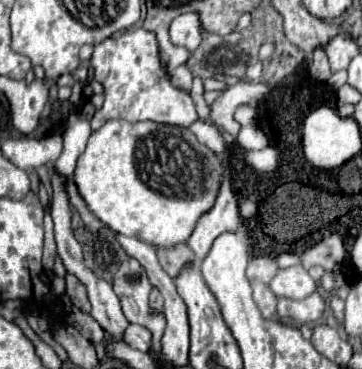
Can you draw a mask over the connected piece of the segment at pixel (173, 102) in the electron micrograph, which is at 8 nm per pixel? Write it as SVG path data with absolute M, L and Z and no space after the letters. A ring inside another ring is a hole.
M134 27L118 37L108 37L102 43L94 45L92 71L94 81L102 83L104 87L104 105L92 117L94 131L110 119L156 121L178 127L190 127L198 119L190 93L176 89L170 83L168 73L162 69L156 35L152 31Z

